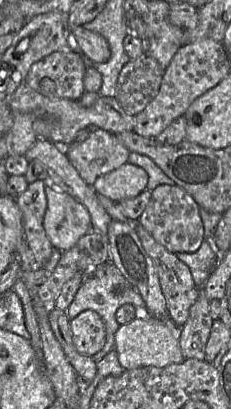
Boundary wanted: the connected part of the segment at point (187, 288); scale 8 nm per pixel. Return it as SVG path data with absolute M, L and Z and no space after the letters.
M138 222L136 232L157 272L169 317L178 326L184 326L190 308L199 296L199 289L193 281L188 266L158 243Z

